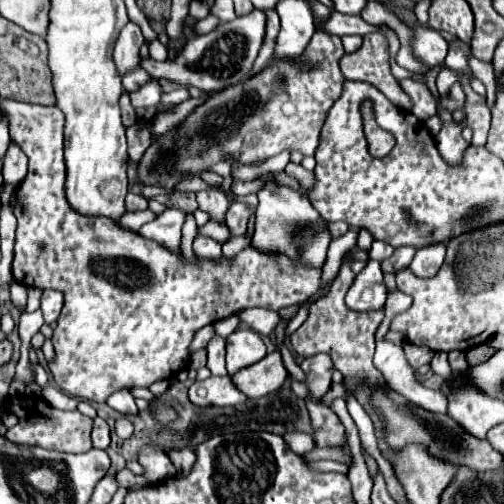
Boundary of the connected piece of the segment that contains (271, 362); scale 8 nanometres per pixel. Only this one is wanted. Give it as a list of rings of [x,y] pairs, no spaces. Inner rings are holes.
[[[277,348],[275,351],[267,353],[259,363],[235,373],[235,377],[231,377],[231,381],[235,381],[237,387],[243,393],[247,393],[247,397],[259,399],[273,391],[279,391],[281,385],[285,383],[287,375],[289,373],[281,361],[281,353]]]

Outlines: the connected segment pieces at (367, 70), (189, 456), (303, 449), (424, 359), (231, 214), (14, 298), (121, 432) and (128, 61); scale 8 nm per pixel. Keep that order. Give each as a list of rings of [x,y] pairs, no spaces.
[[[369,33],[363,37],[363,47],[339,61],[343,75],[351,81],[367,81],[375,85],[399,109],[411,111],[411,99],[391,75],[389,43],[383,33]]]
[[[181,449],[181,451],[175,451],[169,455],[173,465],[177,467],[177,475],[179,477],[185,477],[191,473],[193,465],[195,465],[195,453],[191,449]]]
[[[289,431],[287,435],[283,435],[285,443],[289,445],[289,449],[293,449],[297,455],[307,453],[311,449],[315,449],[313,445],[313,437],[309,433],[301,433],[301,431]]]
[[[405,343],[403,349],[405,349],[407,361],[409,361],[409,365],[411,365],[413,369],[419,369],[421,365],[429,365],[431,359],[433,359],[433,355],[435,355],[429,347],[417,347],[417,345],[413,345],[413,343]]]
[[[233,203],[233,205],[229,207],[229,211],[227,211],[227,219],[225,219],[225,223],[231,225],[231,229],[229,229],[231,235],[229,235],[229,239],[239,237],[239,235],[245,233],[249,215],[251,215],[251,211],[249,211],[247,205],[243,205],[243,203]]]
[[[13,283],[11,285],[11,303],[17,307],[17,311],[23,311],[27,305],[27,289],[23,289],[23,285]]]
[[[123,415],[123,417],[119,417],[119,419],[115,421],[115,431],[117,431],[117,435],[119,435],[121,439],[127,439],[127,437],[131,437],[131,433],[133,433],[133,423]]]
[[[129,21],[121,29],[119,39],[115,43],[115,51],[113,51],[113,61],[115,61],[115,67],[117,67],[121,77],[129,71],[139,69],[139,59],[141,59],[139,57],[139,47],[141,47],[141,43],[143,43],[141,29],[135,23]]]

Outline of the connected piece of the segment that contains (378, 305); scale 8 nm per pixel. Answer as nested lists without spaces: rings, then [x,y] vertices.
[[[369,261],[347,291],[347,307],[353,311],[379,311],[385,305],[385,281],[379,261]]]

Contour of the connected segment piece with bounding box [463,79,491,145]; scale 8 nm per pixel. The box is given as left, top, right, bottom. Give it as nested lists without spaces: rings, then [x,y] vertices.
[[[463,79],[463,87],[467,91],[467,103],[465,103],[465,113],[467,113],[467,125],[473,131],[471,145],[485,145],[487,133],[489,133],[489,123],[491,123],[491,111],[485,103],[485,99],[477,93],[473,93],[471,85],[467,79]]]

